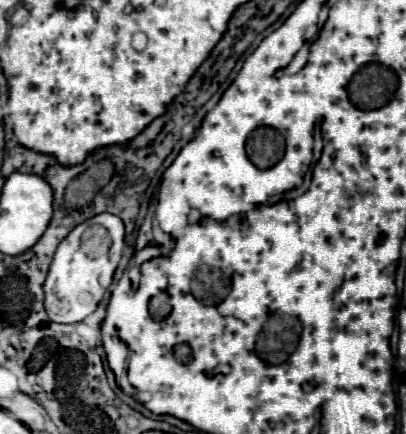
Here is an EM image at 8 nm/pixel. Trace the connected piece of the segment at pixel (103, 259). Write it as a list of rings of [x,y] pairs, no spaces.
[[[102,212],[82,224],[78,224],[58,246],[54,260],[48,270],[48,278],[44,282],[44,306],[46,314],[52,322],[72,324],[82,322],[88,314],[92,314],[112,282],[114,270],[120,262],[124,250],[124,224],[118,216],[110,212]]]

